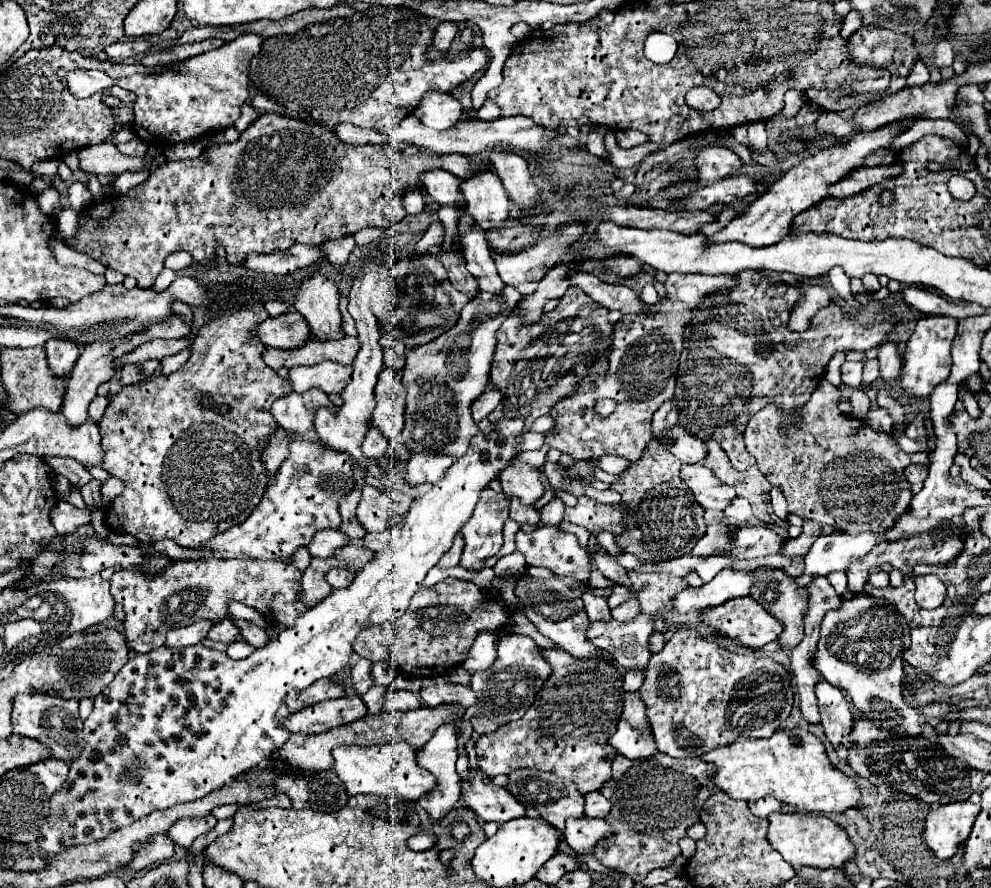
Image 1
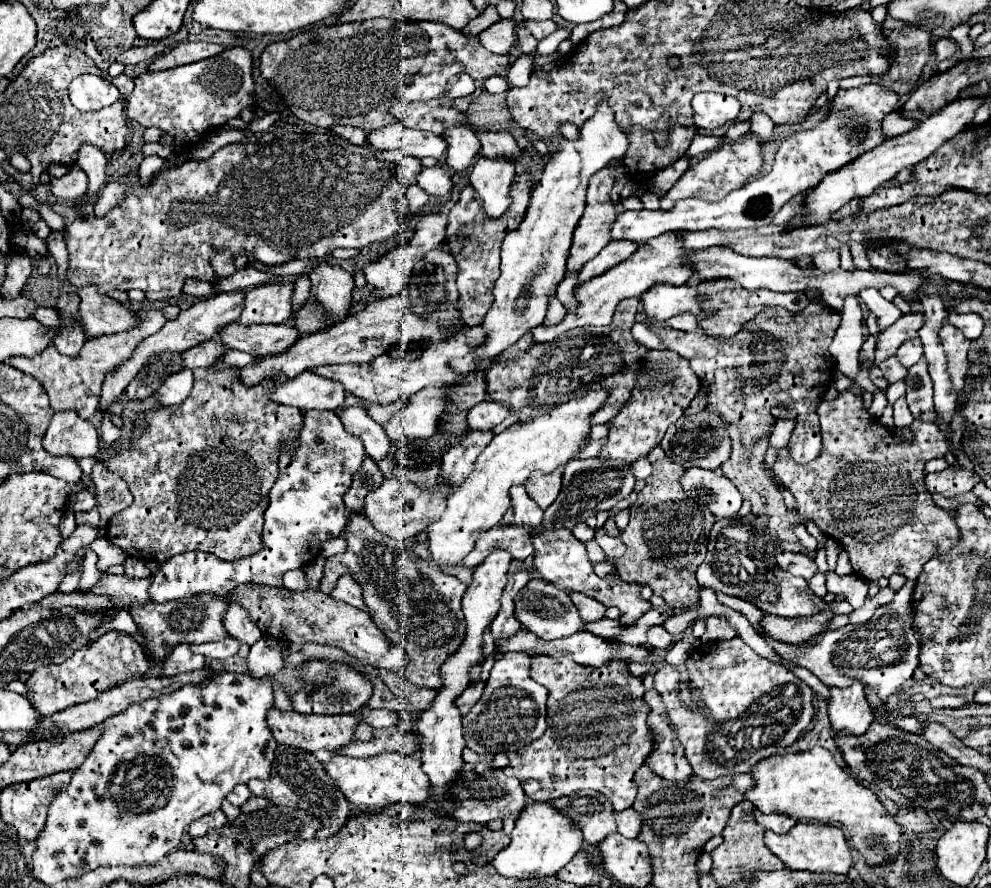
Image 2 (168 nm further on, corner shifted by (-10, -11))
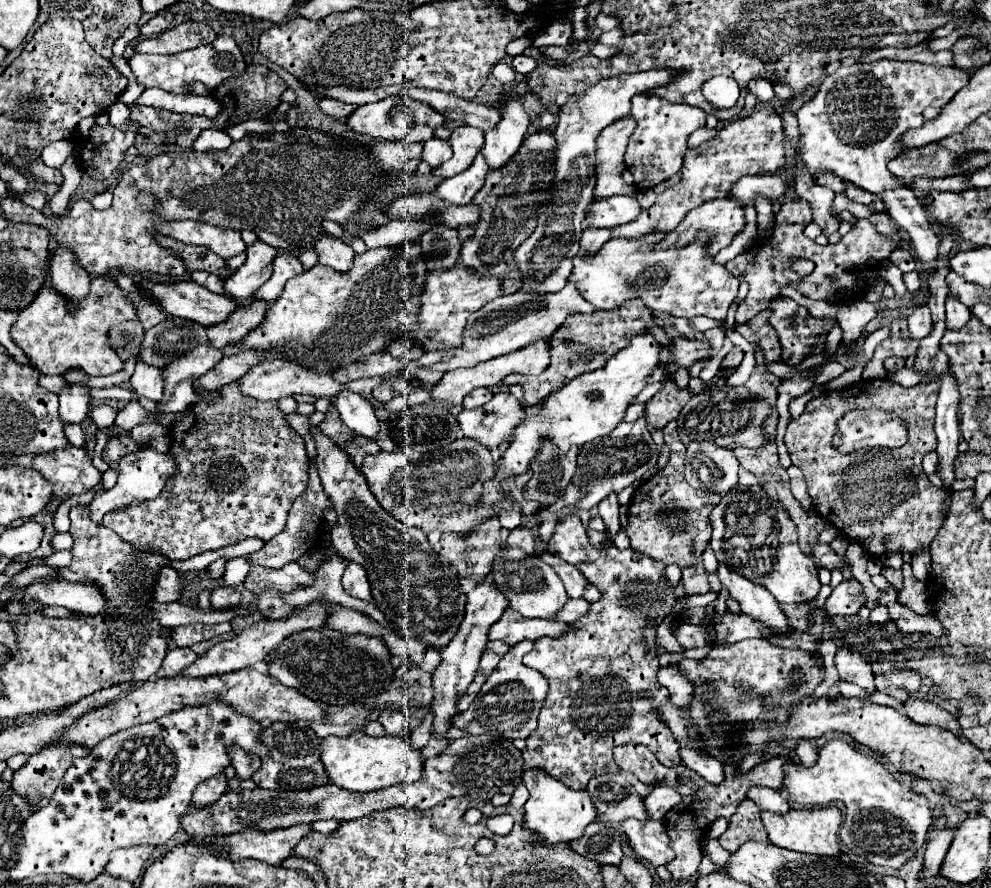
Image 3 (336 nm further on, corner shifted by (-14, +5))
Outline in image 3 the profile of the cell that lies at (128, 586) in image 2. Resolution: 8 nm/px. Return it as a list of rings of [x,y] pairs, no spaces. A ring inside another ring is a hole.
[[[171,566],[161,568],[159,580],[155,586],[157,602],[177,602],[177,600],[181,600],[183,590],[185,590],[185,584],[183,584],[183,578],[179,576],[179,572],[173,570]]]

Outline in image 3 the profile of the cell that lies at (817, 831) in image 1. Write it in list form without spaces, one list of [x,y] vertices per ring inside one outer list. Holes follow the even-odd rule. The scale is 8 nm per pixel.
[[[835,806],[813,808],[813,810],[791,808],[787,814],[761,812],[761,820],[763,820],[763,826],[769,834],[769,840],[775,846],[789,848],[795,852],[805,852],[805,854],[817,854],[817,856],[837,856],[839,854],[837,830],[841,824],[841,812]]]

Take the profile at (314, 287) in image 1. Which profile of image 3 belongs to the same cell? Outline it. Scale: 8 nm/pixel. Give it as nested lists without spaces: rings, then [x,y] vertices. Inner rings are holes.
[[[323,236],[315,242],[315,252],[319,256],[319,264],[331,266],[337,272],[347,272],[353,266],[353,248],[345,244],[339,238],[333,236]]]

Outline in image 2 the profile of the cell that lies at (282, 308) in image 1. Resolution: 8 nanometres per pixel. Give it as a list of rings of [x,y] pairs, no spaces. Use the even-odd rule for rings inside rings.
[[[301,276],[297,282],[295,282],[295,288],[293,288],[293,296],[291,296],[291,306],[293,306],[293,312],[299,310],[303,306],[303,302],[309,300],[309,278],[307,276]]]

